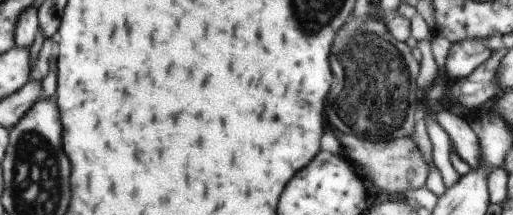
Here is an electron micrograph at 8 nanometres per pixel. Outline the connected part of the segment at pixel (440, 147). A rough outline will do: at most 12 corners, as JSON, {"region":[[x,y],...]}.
{"region":[[433,117],[426,119],[433,160],[447,188],[461,176],[449,161],[452,142]]}

